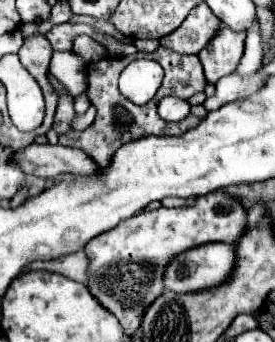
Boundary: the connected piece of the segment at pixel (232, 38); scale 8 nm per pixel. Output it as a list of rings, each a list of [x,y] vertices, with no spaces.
[[[219,26],[215,38],[199,52],[199,60],[205,70],[207,82],[215,84],[221,76],[235,72],[243,56],[245,32],[229,30],[229,26]]]

